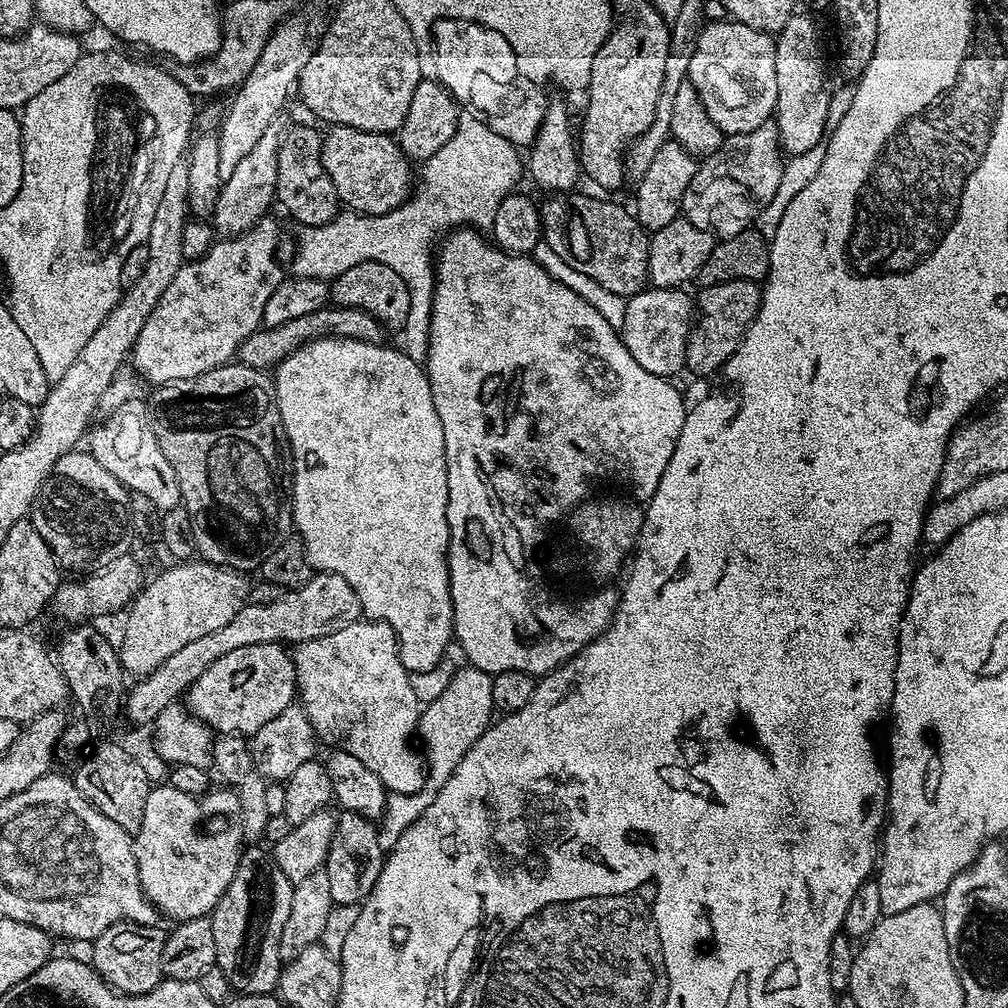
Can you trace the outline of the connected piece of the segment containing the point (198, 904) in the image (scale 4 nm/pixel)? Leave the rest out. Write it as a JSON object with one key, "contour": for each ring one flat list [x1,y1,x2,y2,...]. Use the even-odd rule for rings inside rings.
{"contour":[[153,787,146,798,146,814,142,814,142,826,134,834,138,878,145,898,161,917,169,916,172,922,211,917,238,870,242,845,246,840,239,794,231,787,219,787,205,796,191,796,180,788]]}

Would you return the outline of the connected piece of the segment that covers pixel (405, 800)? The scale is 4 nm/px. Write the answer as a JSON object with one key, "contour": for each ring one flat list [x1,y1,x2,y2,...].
{"contour":[[471,666,459,667,446,690,435,701,423,707,417,724,417,735,419,739,422,738,425,748,423,748,426,763,424,786,421,791,416,791,412,795,389,793,387,806,380,820,382,829,379,832,379,846,385,852,391,851,401,834,430,808,466,751,491,725,494,711,492,676]]}

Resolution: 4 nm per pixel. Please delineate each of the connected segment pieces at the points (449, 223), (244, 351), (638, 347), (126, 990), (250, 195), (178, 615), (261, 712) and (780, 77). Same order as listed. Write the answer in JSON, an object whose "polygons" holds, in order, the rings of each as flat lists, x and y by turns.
{"polygons":[[[468,114,461,119,458,130,454,130,454,138,438,150,429,160,423,161,418,172,418,183,414,195,405,200,402,206,390,210,381,216,365,216,363,214,341,214,329,224,304,228,300,241,296,244,296,257,292,260,293,273,306,278,333,281,338,274,350,270,350,266,358,266,358,262,382,262,406,282,410,290,410,314,406,318,402,335,404,344,402,351,414,362,424,366,428,363,430,350,430,322,432,321,432,303,436,293,436,274,434,271,434,249,442,234,459,230,465,226,473,230,491,229,494,214,498,214,498,206,502,198,513,191,512,188,522,176,522,156,519,156,517,145,499,136,494,129,486,126,484,121,475,115]],[[325,306,314,310,314,314,302,314,302,318,294,318,294,322,286,322,277,328,261,327,254,334,250,334,250,338,246,340,240,347,238,353,239,363,250,366,251,368,259,368,261,370,275,369,290,354,294,354,302,346,312,344,315,340,322,338,350,338,358,342,370,342,371,344,384,344,386,338,386,329,383,324,379,324,377,320,366,310,358,310,357,308,342,308,339,306]],[[647,287,636,296,627,297,625,321,618,329,626,350,650,374,665,378,675,377,675,372,684,372,686,344,694,323,694,300,680,288]],[[121,922,107,928,102,935,91,941,90,963,96,972,115,992,122,996,146,994,165,979,162,970,162,946,165,929,156,924,130,924]],[[277,122,266,126,262,138,258,138,258,143,250,149,250,154,246,154,246,158,242,158,242,162,234,166,234,174,224,180,218,194,218,206,210,221,221,237,231,238,249,232,258,221,269,215,268,207,276,200,280,143,286,135,286,128,283,128,282,124]],[[180,562,157,580,149,579,127,609,124,637,118,640,120,663,125,673,136,678,148,676,172,654,182,650,194,638,226,626,248,600,249,581,230,568,207,562]],[[255,644,225,654,202,670,200,677,187,690,186,708,217,733,248,738,266,726,270,718,278,718,282,710,293,707,297,696,292,652,284,644]],[[795,12,776,36,775,69,777,71,778,98,774,122,779,130,781,149,790,156,805,153,806,150,817,147,828,130,826,122,832,107,832,92,826,84,826,70,820,46,818,30,811,15,804,12]]]}

